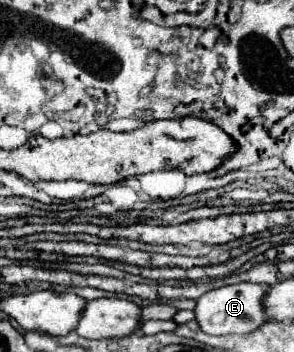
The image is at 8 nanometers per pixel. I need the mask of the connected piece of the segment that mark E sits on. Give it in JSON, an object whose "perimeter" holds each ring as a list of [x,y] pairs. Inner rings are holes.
{"perimeter":[[[253,282],[215,288],[197,300],[193,310],[195,320],[205,334],[233,334],[233,332],[247,334],[265,322],[265,312],[261,302],[261,298],[265,296],[265,290],[267,288],[263,284],[253,284]]]}

